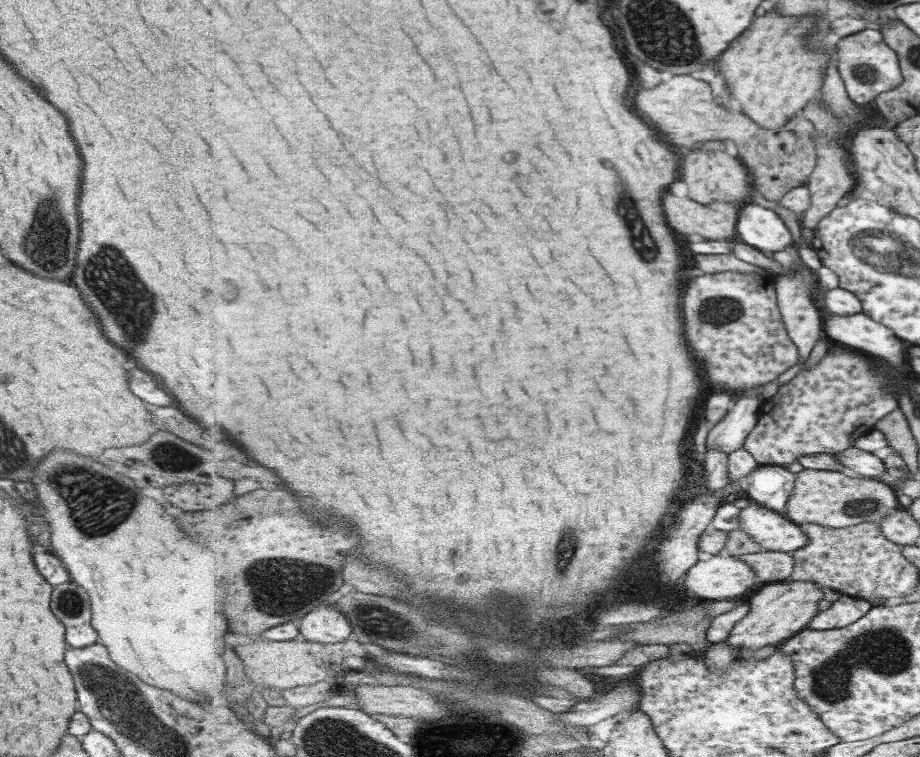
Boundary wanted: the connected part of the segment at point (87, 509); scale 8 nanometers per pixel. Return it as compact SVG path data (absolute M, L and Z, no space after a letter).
M55 450L45 456L37 464L37 478L43 482L35 484L35 492L43 504L43 516L51 522L48 524L50 546L53 546L51 554L62 562L70 581L87 592L90 624L109 660L149 686L197 702L208 709L213 718L226 717L231 693L226 691L223 694L227 664L223 664L226 660L221 652L227 648L225 634L230 630L230 624L223 614L221 576L219 568L217 576L211 576L211 568L207 568L203 560L203 548L193 546L193 540L177 528L181 526L181 516L143 496L143 487L128 475L115 472L108 466L105 468L97 460L73 456L65 450Z

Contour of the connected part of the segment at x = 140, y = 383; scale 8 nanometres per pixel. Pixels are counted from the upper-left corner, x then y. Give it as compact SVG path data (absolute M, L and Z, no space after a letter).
M131 370L129 376L129 388L135 396L139 396L150 407L174 406L173 396L164 391L160 382L153 374L143 372L143 370Z

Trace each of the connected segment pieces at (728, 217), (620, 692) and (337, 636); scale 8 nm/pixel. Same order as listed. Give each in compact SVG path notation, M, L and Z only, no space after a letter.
M670 191L665 193L665 212L669 224L681 232L683 238L689 234L700 235L709 240L731 241L733 234L738 232L738 218L741 206L730 202L712 202L711 205L704 205L691 197L679 197Z
M632 683L621 684L612 692L594 696L591 699L577 701L566 713L559 713L560 720L572 726L588 727L601 720L607 720L617 714L628 714L639 710L642 692Z
M328 602L308 613L304 612L298 624L300 634L306 640L321 644L345 642L354 632L346 614Z

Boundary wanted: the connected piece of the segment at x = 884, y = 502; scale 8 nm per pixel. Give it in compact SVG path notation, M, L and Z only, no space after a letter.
M804 468L797 474L793 495L789 498L786 512L789 519L798 525L807 523L847 528L861 523L877 523L884 516L899 510L893 490L883 486L875 478L856 476L852 473Z

